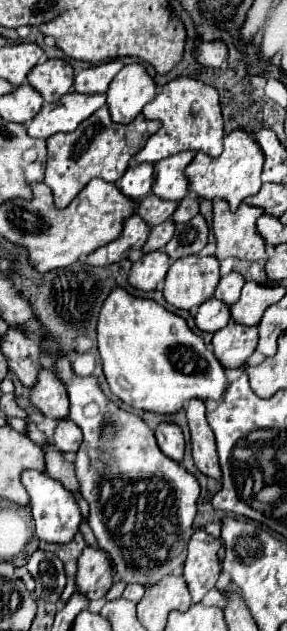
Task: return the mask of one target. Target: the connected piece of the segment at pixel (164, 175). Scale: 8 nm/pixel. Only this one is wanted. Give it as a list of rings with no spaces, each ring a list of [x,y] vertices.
[[[184,151],[170,155],[154,165],[154,183],[152,183],[152,193],[162,197],[162,199],[172,199],[180,201],[188,193],[188,179],[184,169],[190,165],[194,159],[194,151]]]

